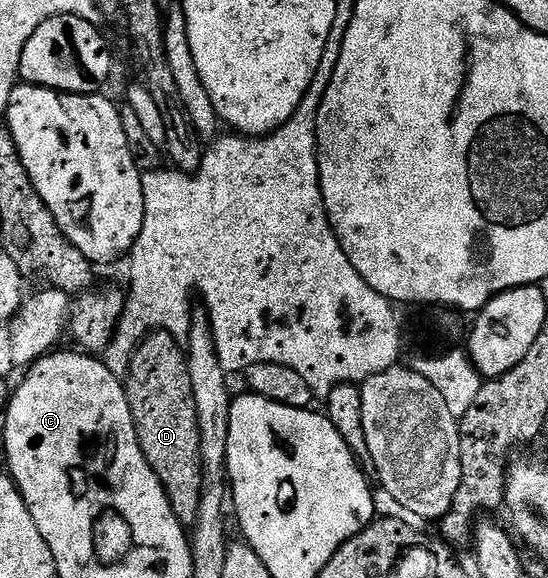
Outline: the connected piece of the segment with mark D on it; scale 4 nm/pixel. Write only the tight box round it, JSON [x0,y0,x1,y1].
[124,331,202,525]

